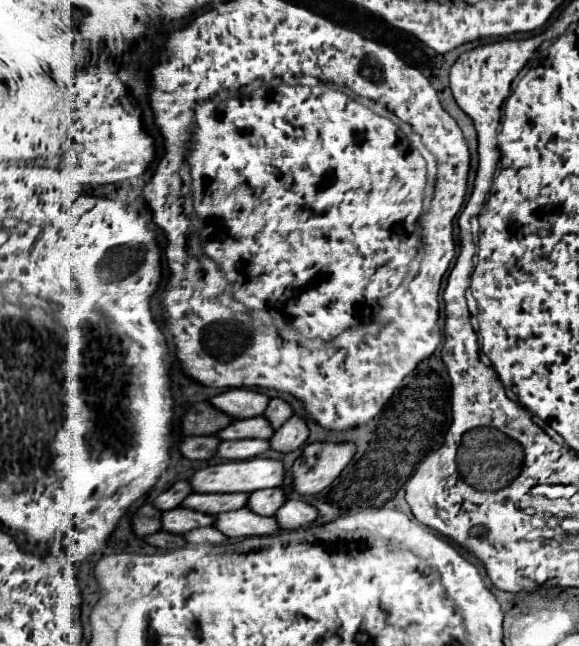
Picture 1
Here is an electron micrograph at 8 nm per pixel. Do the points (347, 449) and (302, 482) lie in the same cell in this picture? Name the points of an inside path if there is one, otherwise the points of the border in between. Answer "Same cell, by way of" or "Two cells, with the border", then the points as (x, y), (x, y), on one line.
Same cell, by way of (339, 461)

